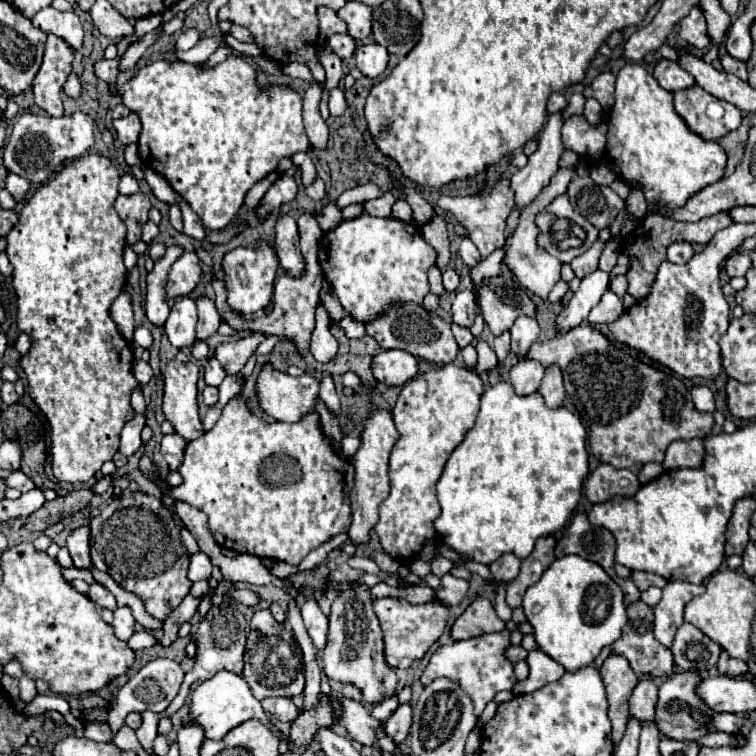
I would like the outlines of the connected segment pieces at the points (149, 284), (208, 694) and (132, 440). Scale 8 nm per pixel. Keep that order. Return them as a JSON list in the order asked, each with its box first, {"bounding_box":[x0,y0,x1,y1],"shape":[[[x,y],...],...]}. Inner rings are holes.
[{"bounding_box":[146,247,184,327],"shape":[[[168,247],[166,253],[156,261],[154,269],[146,277],[146,317],[156,327],[164,327],[170,307],[164,301],[164,285],[170,265],[184,253],[182,247]]]},{"bounding_box":[190,671,291,749],"shape":[[[220,671],[212,679],[202,681],[194,695],[192,695],[192,705],[190,705],[190,715],[204,727],[208,739],[222,739],[230,729],[238,727],[240,723],[248,719],[260,719],[280,740],[287,740],[288,749],[291,749],[288,736],[284,735],[268,719],[266,713],[260,705],[260,701],[252,695],[252,689],[244,681],[242,675],[236,675],[232,671]]]},{"bounding_box":[118,411,146,457],"shape":[[[132,411],[130,419],[124,423],[122,433],[120,433],[120,449],[118,449],[118,451],[120,451],[122,455],[128,457],[128,455],[132,455],[134,451],[140,449],[140,445],[142,445],[140,433],[142,433],[144,425],[146,425],[146,417],[144,417],[142,413]]]}]

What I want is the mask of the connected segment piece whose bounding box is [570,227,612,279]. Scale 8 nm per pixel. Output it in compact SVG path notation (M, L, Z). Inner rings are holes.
M610 227L604 229L604 231L600 231L598 241L596 241L584 255L576 257L576 259L570 263L572 271L576 273L576 277L582 279L582 277L586 277L588 273L592 273L592 271L598 269L598 257L600 257L600 251L604 249L604 245L606 245L606 241L608 241L610 237L612 237L612 235L610 235Z

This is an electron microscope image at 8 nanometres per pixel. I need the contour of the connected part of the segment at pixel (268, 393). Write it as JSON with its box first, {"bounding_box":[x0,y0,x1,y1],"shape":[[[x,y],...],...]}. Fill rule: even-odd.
{"bounding_box":[258,365,320,423],"shape":[[[264,365],[260,377],[258,377],[258,399],[260,399],[260,407],[272,415],[278,421],[284,423],[298,423],[304,415],[310,413],[318,413],[316,411],[316,403],[320,401],[320,379],[314,377],[312,373],[302,373],[300,377],[292,377],[288,373],[280,373],[276,369],[272,369],[272,365]]]}

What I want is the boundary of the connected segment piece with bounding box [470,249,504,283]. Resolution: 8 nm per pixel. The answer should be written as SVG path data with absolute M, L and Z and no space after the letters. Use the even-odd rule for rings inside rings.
M498 249L494 251L490 257L486 257L484 261L480 261L476 267L472 267L470 271L470 277L474 283L480 283L480 279L484 277L494 277L500 273L500 263L502 263L502 257L504 257L504 251Z

